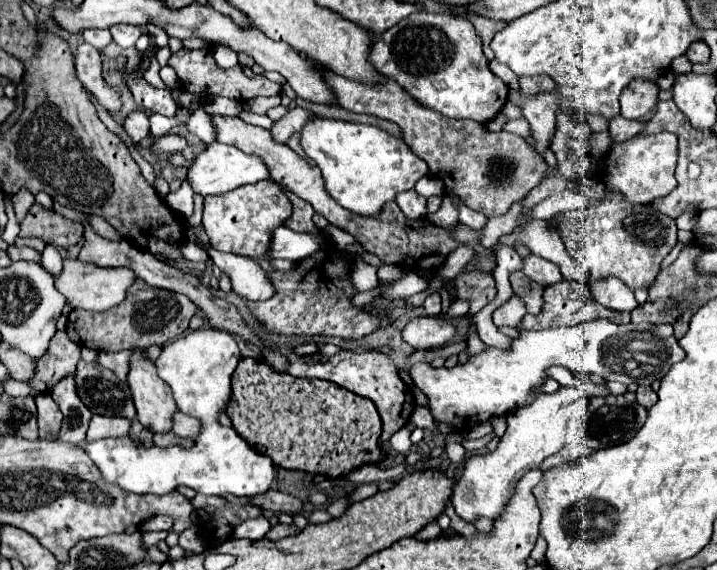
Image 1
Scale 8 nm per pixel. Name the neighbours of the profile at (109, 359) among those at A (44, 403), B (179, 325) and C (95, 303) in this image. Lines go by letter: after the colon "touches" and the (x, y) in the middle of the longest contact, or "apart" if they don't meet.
A: apart
B: touches (113, 351)
C: apart

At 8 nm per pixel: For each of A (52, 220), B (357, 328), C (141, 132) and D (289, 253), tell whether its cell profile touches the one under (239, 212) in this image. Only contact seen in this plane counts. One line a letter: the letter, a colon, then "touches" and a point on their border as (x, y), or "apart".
A: apart
B: touches (290, 203)
C: apart
D: touches (270, 237)

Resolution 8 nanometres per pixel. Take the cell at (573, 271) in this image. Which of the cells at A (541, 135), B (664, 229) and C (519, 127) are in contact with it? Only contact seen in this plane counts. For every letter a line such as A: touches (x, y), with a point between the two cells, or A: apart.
A: apart
B: touches (562, 241)
C: apart

